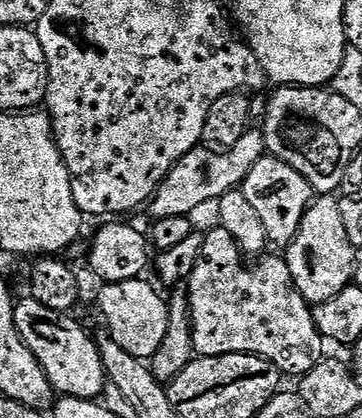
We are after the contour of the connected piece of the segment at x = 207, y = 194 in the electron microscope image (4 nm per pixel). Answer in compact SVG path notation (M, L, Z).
M250 129L235 141L231 148L222 150L222 155L212 155L210 148L199 145L187 153L167 173L167 177L157 186L157 191L147 204L147 211L153 219L163 217L192 216L204 203L220 201L228 191L238 190L244 184L247 173L255 169L257 162L266 158L265 136L260 130Z

